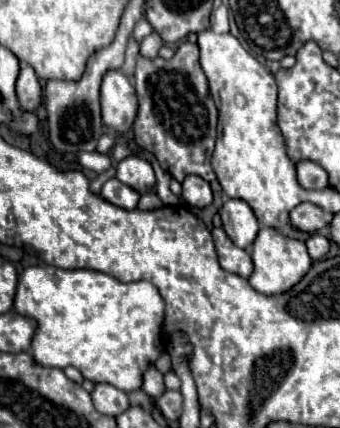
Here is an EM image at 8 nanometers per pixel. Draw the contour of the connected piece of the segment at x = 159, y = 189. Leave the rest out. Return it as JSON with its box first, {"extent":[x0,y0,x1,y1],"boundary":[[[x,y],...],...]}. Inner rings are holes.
{"extent":[153,161,179,206],"boundary":[[[153,161],[153,169],[156,176],[155,190],[163,204],[165,206],[179,205],[178,197],[173,195],[169,189],[171,176],[161,169],[158,161]]]}

